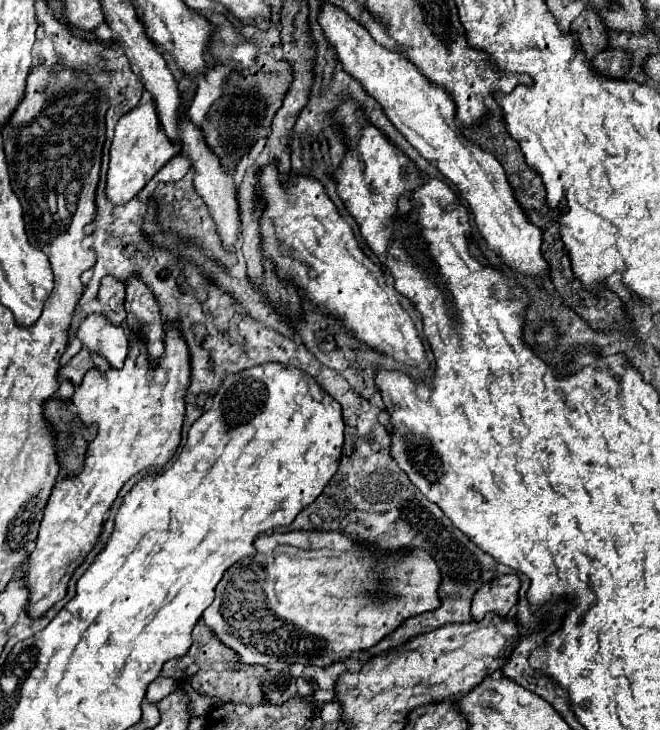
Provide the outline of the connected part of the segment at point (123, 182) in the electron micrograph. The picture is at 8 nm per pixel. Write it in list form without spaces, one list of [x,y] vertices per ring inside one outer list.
[[[152,102],[136,106],[128,114],[120,118],[116,124],[114,140],[110,146],[110,168],[108,168],[108,180],[106,180],[106,198],[114,206],[128,204],[156,174],[158,170],[170,162],[180,150],[176,144],[172,144],[164,132],[160,132],[160,122],[156,120],[156,108],[152,108]]]

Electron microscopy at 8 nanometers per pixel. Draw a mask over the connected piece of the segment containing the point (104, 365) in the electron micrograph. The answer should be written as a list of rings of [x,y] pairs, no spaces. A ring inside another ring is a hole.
[[[82,348],[66,366],[60,368],[60,376],[62,376],[64,380],[70,380],[74,386],[80,386],[84,374],[86,374],[88,370],[98,368],[100,372],[108,372],[110,364],[108,364],[104,358],[94,358],[94,356],[98,356],[98,354],[92,354],[92,352],[88,352],[88,350]]]

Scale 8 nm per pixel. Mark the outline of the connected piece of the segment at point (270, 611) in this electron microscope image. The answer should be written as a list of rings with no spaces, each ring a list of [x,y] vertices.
[[[286,532],[266,534],[254,540],[256,554],[238,564],[238,576],[226,572],[216,586],[214,602],[204,610],[206,626],[222,644],[236,650],[244,664],[300,662],[304,666],[328,666],[348,656],[368,650],[384,636],[394,632],[406,618],[440,606],[436,588],[440,570],[424,550],[412,550],[398,556],[374,556],[340,532]]]

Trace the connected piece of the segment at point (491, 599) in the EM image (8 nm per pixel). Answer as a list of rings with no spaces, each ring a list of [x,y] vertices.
[[[496,576],[492,584],[486,584],[476,592],[472,600],[472,618],[480,622],[486,612],[506,616],[512,606],[518,602],[518,590],[520,590],[520,580],[518,576]]]

